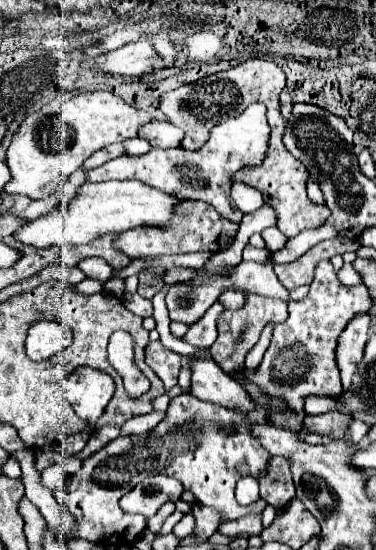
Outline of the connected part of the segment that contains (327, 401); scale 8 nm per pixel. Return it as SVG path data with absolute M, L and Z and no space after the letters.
M308 397L304 409L308 415L320 415L320 413L326 413L328 409L336 409L336 399L334 397Z

